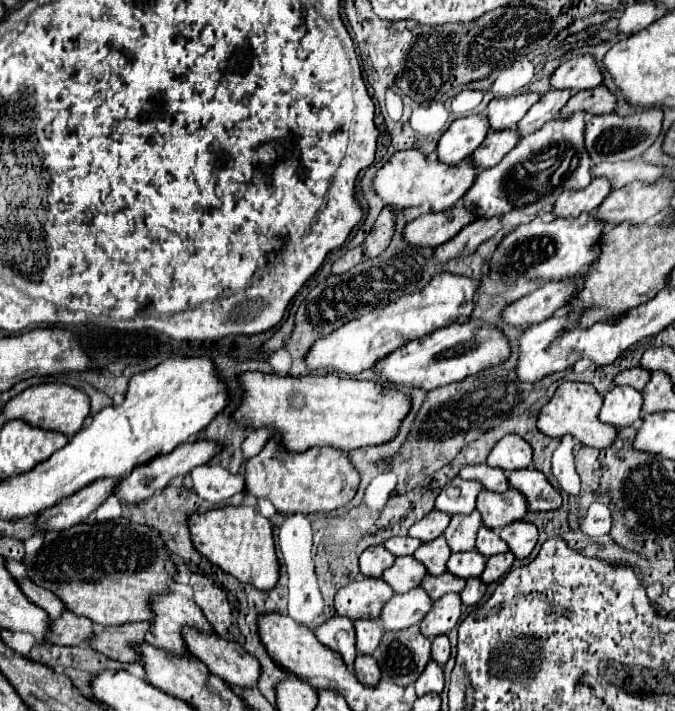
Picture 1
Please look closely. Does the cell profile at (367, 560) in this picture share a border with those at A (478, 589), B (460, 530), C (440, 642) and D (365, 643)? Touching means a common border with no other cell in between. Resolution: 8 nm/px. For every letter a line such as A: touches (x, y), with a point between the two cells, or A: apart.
A: apart
B: apart
C: apart
D: apart

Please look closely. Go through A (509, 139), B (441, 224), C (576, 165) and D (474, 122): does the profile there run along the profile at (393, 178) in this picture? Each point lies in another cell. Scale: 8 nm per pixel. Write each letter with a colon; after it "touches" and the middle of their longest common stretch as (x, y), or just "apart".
A: touches (473, 164)
B: touches (446, 208)
C: touches (470, 186)
D: touches (451, 164)

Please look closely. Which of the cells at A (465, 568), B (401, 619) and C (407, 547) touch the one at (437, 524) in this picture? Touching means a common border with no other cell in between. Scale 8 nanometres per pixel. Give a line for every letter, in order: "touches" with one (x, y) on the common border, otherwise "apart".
A: apart
B: apart
C: touches (416, 537)

